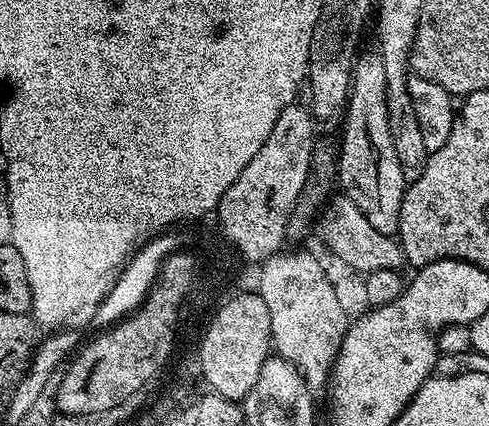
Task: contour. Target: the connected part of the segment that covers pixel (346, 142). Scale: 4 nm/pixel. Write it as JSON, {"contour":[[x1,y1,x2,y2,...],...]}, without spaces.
{"contour":[[363,49,354,61,350,81,350,99,346,101,345,117,340,127,338,147,338,181,341,193,356,204,376,231,397,235,400,204,408,183,401,172,388,128,388,79,384,77,384,60,377,49]]}

